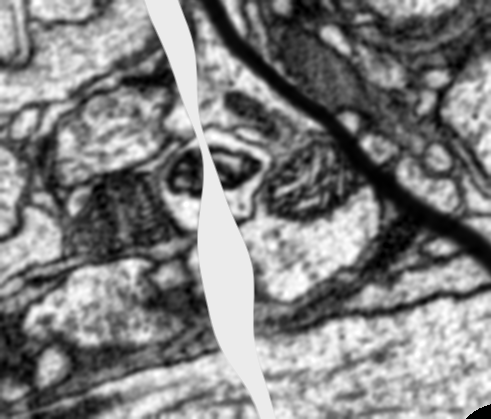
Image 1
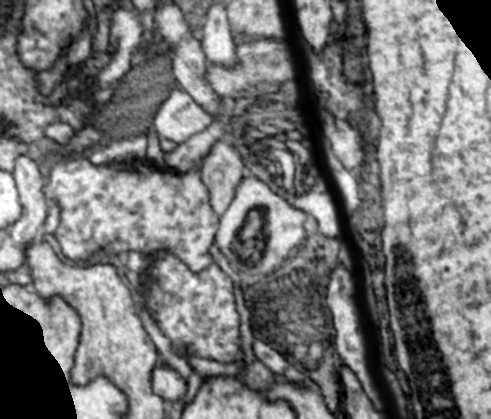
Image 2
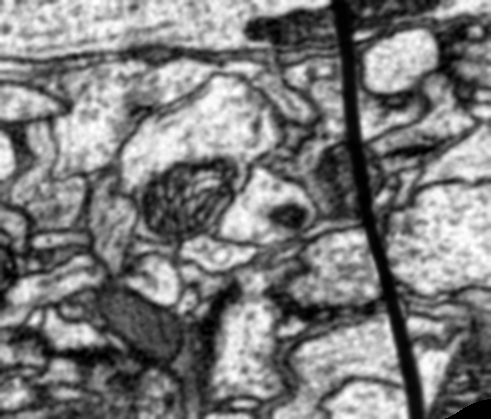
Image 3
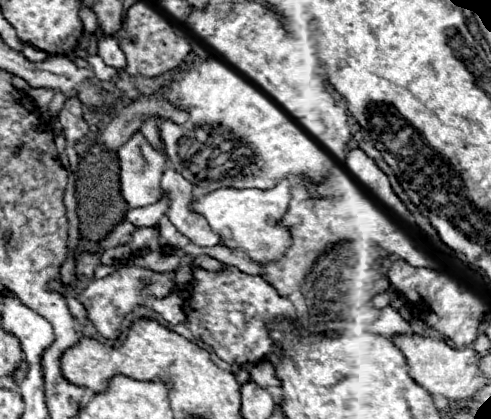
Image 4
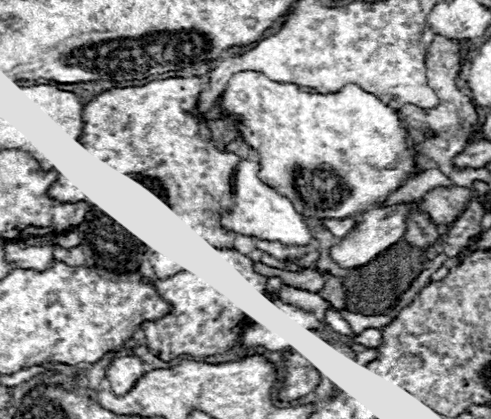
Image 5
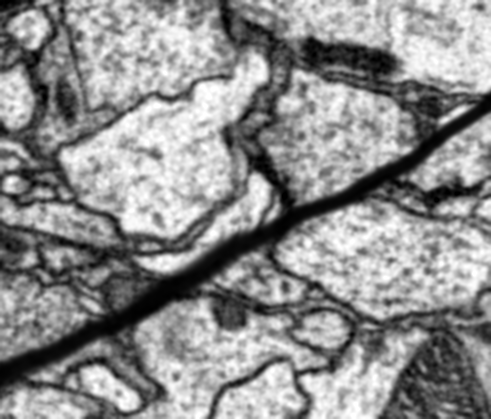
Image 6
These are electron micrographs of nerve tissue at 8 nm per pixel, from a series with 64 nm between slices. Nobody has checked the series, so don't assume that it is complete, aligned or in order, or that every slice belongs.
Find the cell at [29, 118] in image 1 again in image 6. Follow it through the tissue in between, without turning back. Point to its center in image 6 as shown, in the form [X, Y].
[322, 331]

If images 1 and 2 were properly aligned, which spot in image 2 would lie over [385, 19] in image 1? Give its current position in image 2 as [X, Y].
[93, 33]

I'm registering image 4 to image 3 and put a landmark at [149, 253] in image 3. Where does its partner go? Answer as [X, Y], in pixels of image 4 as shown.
[159, 156]

